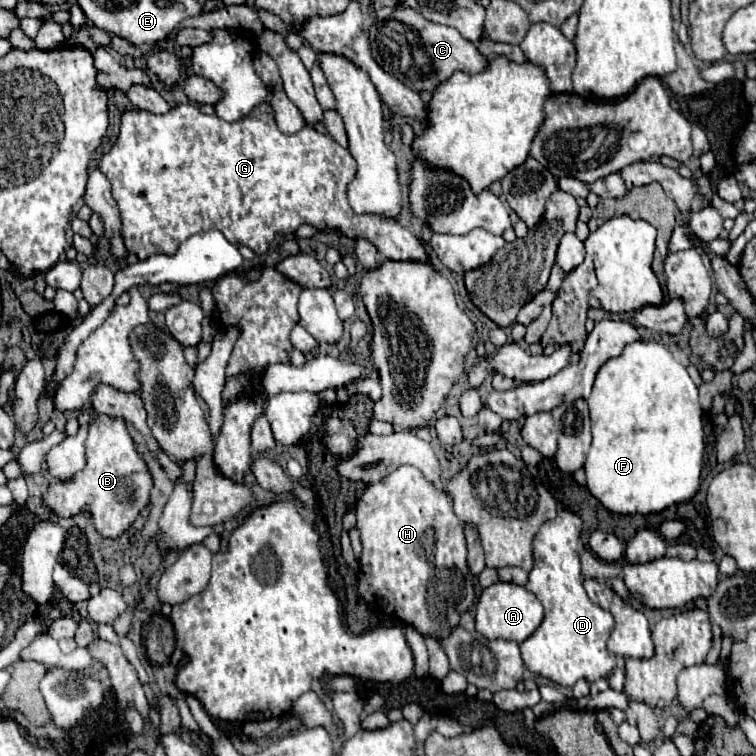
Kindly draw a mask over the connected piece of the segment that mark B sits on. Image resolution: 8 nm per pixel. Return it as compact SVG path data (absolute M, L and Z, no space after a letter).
M102 414L90 422L84 470L64 482L48 486L42 502L46 510L58 518L72 518L86 508L92 516L94 528L104 538L120 538L132 526L138 514L150 504L152 488L154 480L148 464L144 462L136 442L128 434L126 424Z

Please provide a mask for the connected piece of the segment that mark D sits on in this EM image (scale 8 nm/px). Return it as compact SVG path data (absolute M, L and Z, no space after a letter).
M564 508L554 520L542 524L534 538L534 568L526 584L526 590L536 594L542 602L546 616L540 628L520 644L522 660L530 672L560 686L574 686L578 680L588 680L592 684L600 678L608 678L618 666L616 656L606 648L614 630L614 618L598 604L592 604L582 586L578 552L580 526L582 520Z

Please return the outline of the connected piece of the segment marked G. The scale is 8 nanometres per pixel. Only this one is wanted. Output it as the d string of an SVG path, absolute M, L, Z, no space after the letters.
M266 102L232 124L218 116L202 114L194 104L180 104L162 116L140 108L126 110L120 118L118 140L112 150L104 154L98 168L112 184L112 196L122 218L124 246L140 260L154 254L174 256L180 244L194 236L194 232L208 232L210 228L218 228L232 244L248 246L256 254L266 254L276 234L294 234L302 224L312 224L320 230L340 228L344 236L354 240L366 238L388 260L428 258L420 240L394 218L358 216L350 208L346 188L350 180L354 180L354 158L346 148L310 126L304 126L292 136L282 134Z

